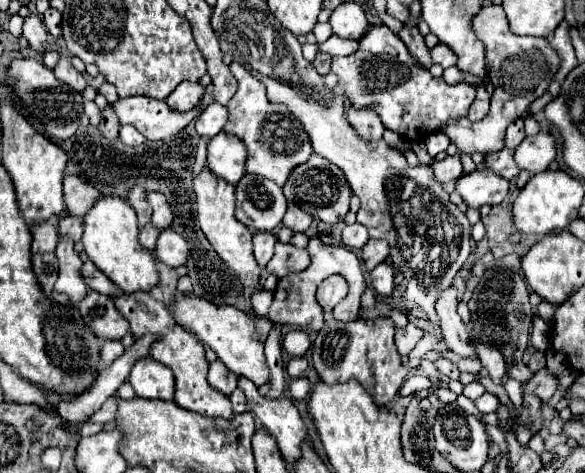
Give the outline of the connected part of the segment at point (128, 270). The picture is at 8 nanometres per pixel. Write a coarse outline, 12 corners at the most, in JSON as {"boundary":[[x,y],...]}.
{"boundary":[[103,195],[83,217],[87,257],[123,293],[159,283],[137,213]]}

